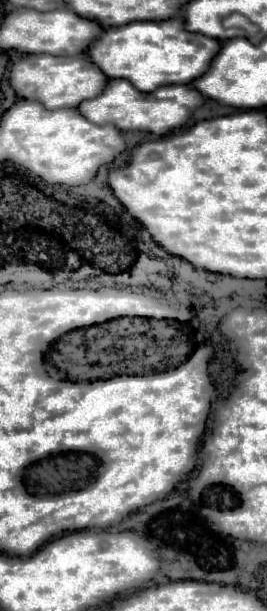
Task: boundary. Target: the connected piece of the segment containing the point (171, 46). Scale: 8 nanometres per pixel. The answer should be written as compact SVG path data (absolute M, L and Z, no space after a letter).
M176 16L164 22L130 22L126 26L108 28L88 50L90 60L100 66L100 70L108 78L128 78L138 90L156 90L158 86L168 84L190 84L200 74L204 74L212 62L212 58L220 50L220 40L204 36L204 34L192 34L184 28L184 18Z

